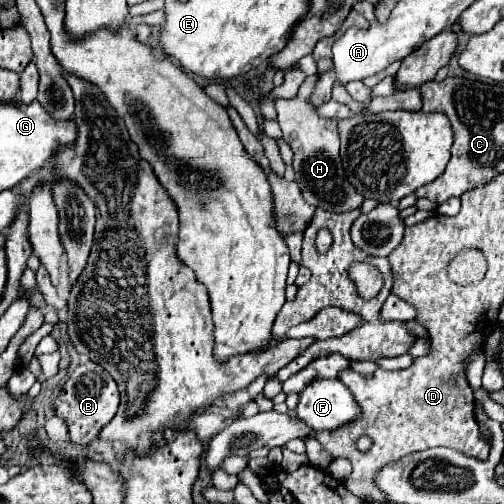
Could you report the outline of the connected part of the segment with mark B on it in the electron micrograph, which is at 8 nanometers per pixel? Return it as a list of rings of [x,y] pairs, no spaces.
[[[84,359],[74,369],[74,373],[70,373],[60,395],[62,395],[62,403],[56,407],[56,413],[58,417],[66,421],[72,443],[82,443],[82,445],[88,445],[96,439],[98,431],[114,419],[118,403],[120,403],[116,381],[98,363],[88,361],[88,359]]]

